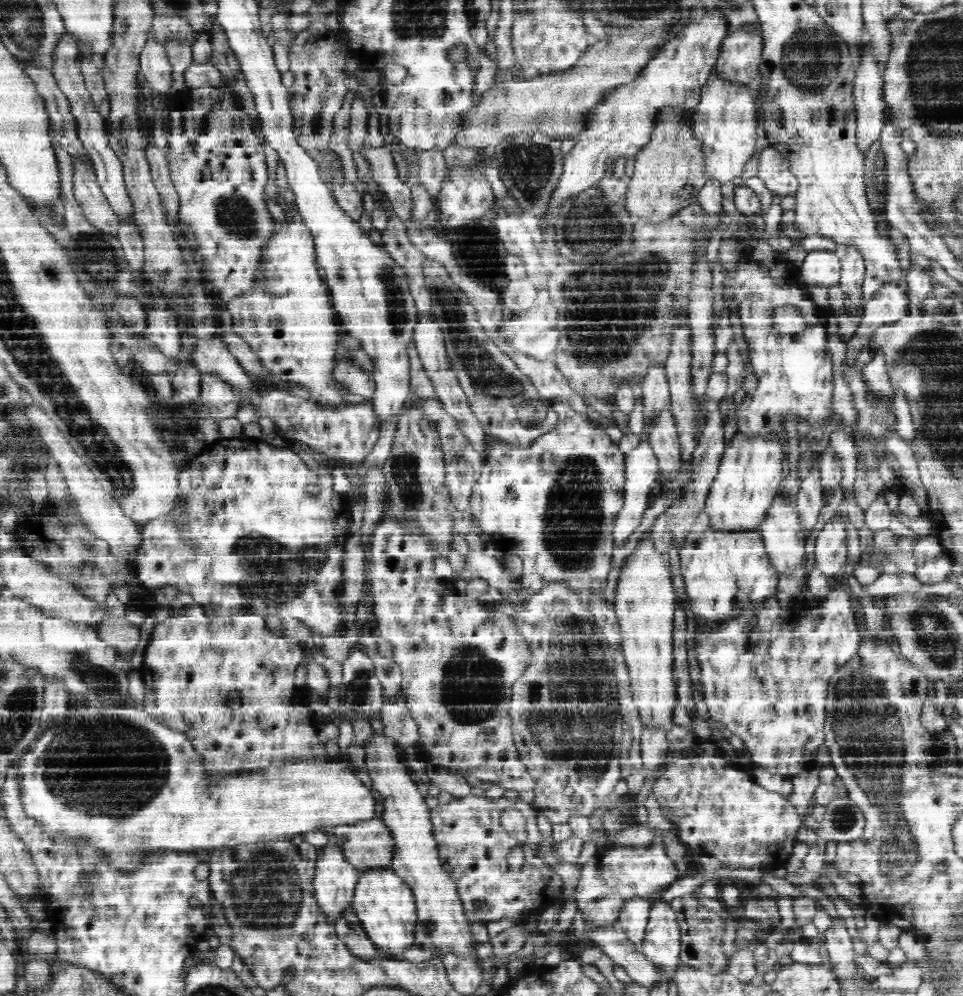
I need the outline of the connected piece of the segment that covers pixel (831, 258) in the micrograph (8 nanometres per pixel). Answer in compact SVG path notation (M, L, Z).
M834 248L824 250L810 250L802 266L802 278L810 284L834 286L842 278L842 261Z

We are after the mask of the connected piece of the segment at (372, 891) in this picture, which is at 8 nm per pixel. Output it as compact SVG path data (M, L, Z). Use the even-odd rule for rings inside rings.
M390 866L372 869L361 874L356 886L354 900L352 900L351 910L356 913L363 930L368 933L372 942L386 949L391 958L398 958L400 952L403 952L404 949L411 947L416 943L415 930L418 928L419 921L414 892L412 892L412 888L410 888L410 886L404 882L404 879L396 874L396 871Z

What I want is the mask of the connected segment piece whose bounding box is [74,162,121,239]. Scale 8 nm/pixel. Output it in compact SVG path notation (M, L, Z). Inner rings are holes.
M74 162L74 196L84 216L96 228L118 239L121 222L95 181L95 175L77 162Z

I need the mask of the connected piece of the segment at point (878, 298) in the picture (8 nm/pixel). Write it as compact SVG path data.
M894 282L882 284L874 292L874 298L868 302L866 312L862 316L862 324L854 334L854 338L848 342L848 348L858 348L860 344L872 340L872 334L878 326L900 320L900 316L906 314L906 308L908 308L908 300L902 288L898 288Z

